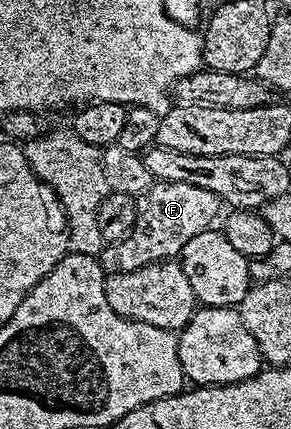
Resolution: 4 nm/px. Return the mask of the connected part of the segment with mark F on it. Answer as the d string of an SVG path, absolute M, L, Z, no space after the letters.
M152 181L149 192L136 198L137 220L135 227L120 242L108 242L97 256L104 275L122 270L145 268L145 264L175 260L182 255L185 244L201 232L212 229L220 217L219 197L209 188L197 188L197 184Z

